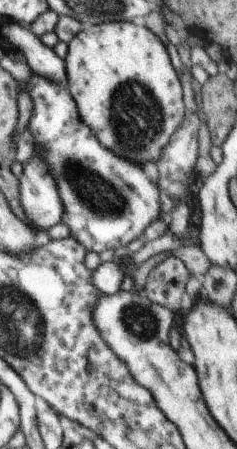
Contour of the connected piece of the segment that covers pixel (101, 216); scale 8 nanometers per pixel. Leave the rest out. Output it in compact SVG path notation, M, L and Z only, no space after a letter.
M36 74L32 75L26 83L21 84L23 91L32 97L32 105L34 105L27 125L34 137L33 155L38 155L48 165L48 173L56 181L56 189L60 191L60 201L64 203L62 223L68 225L70 235L78 243L82 243L86 251L99 254L113 249L121 252L128 243L144 235L146 229L163 214L158 185L148 179L143 166L138 167L126 159L120 159L108 149L104 149L100 143L96 143L96 139L92 137L94 133L80 119L76 102L65 85L38 77Z

